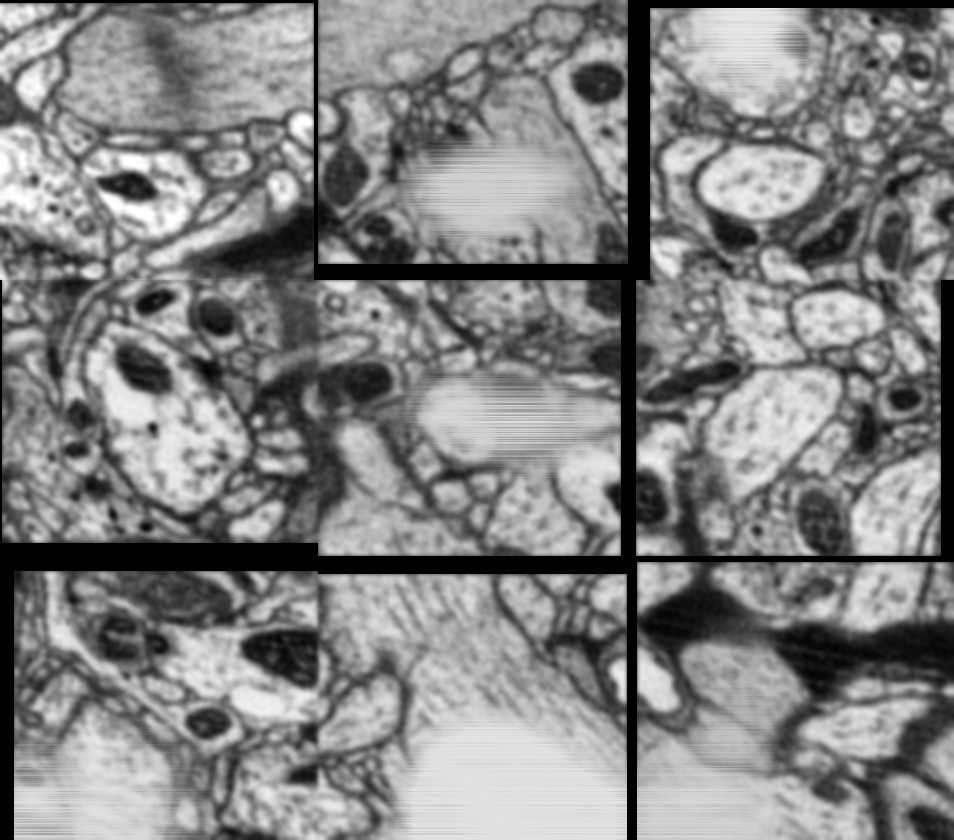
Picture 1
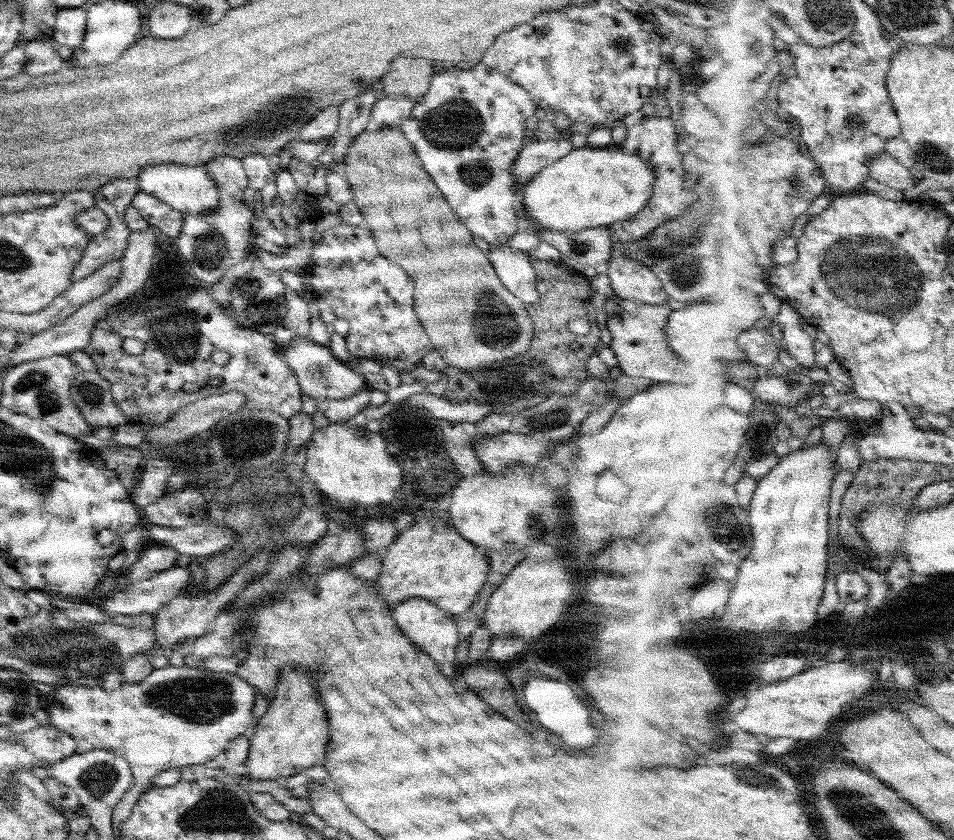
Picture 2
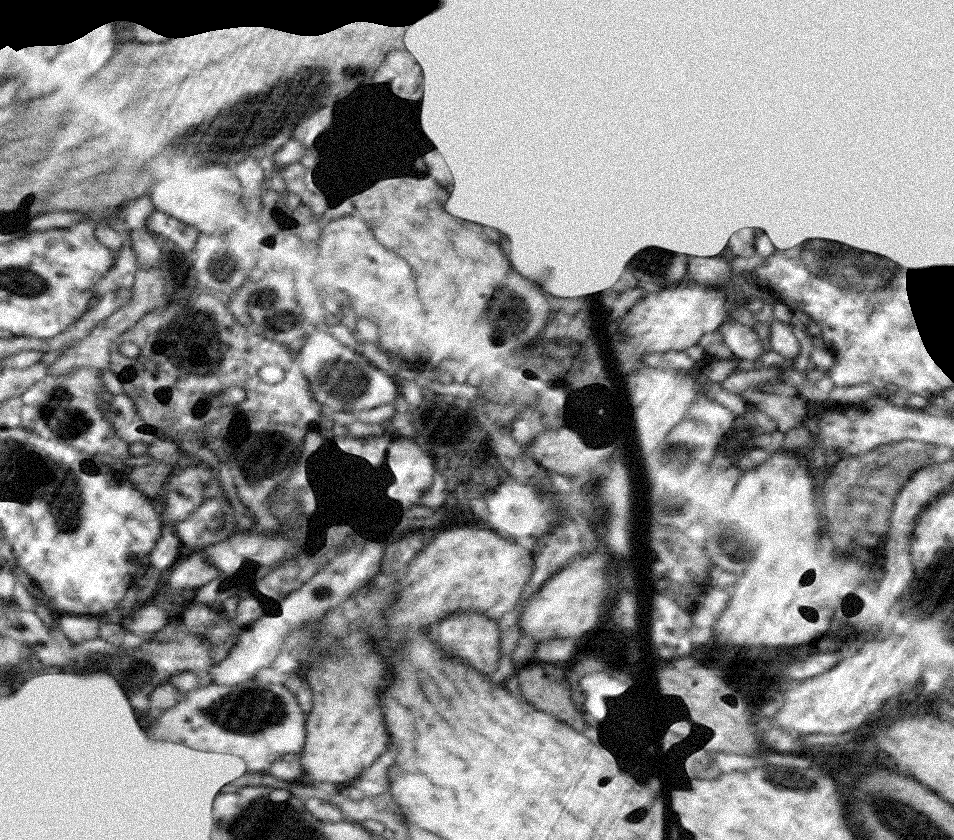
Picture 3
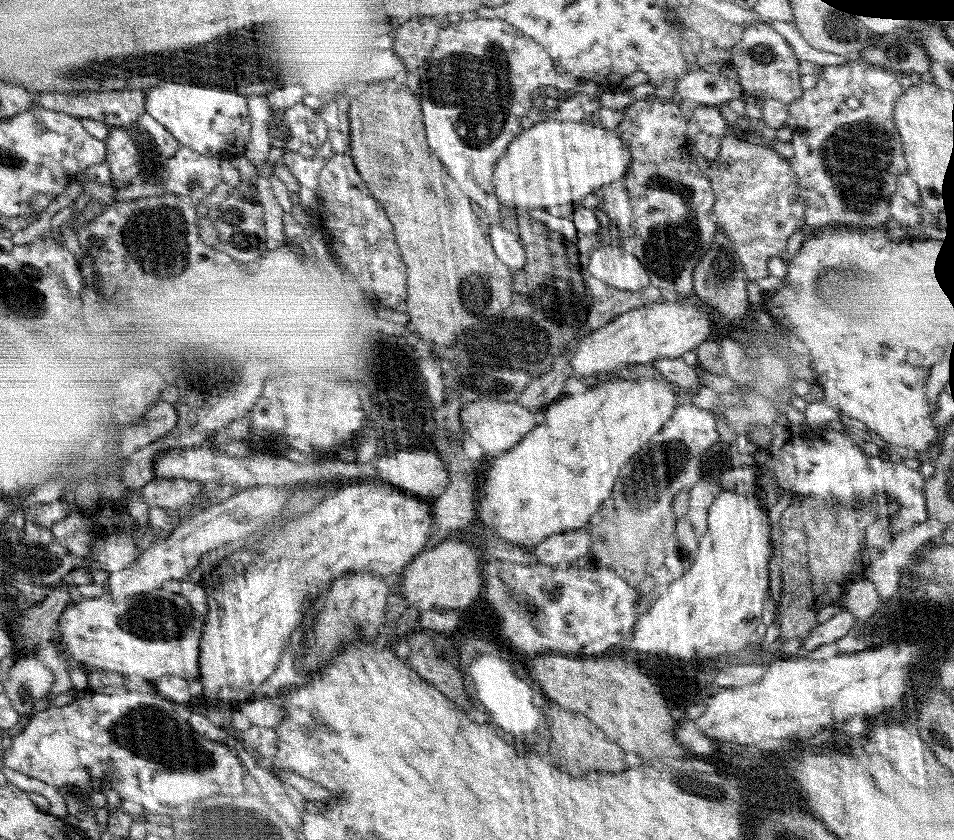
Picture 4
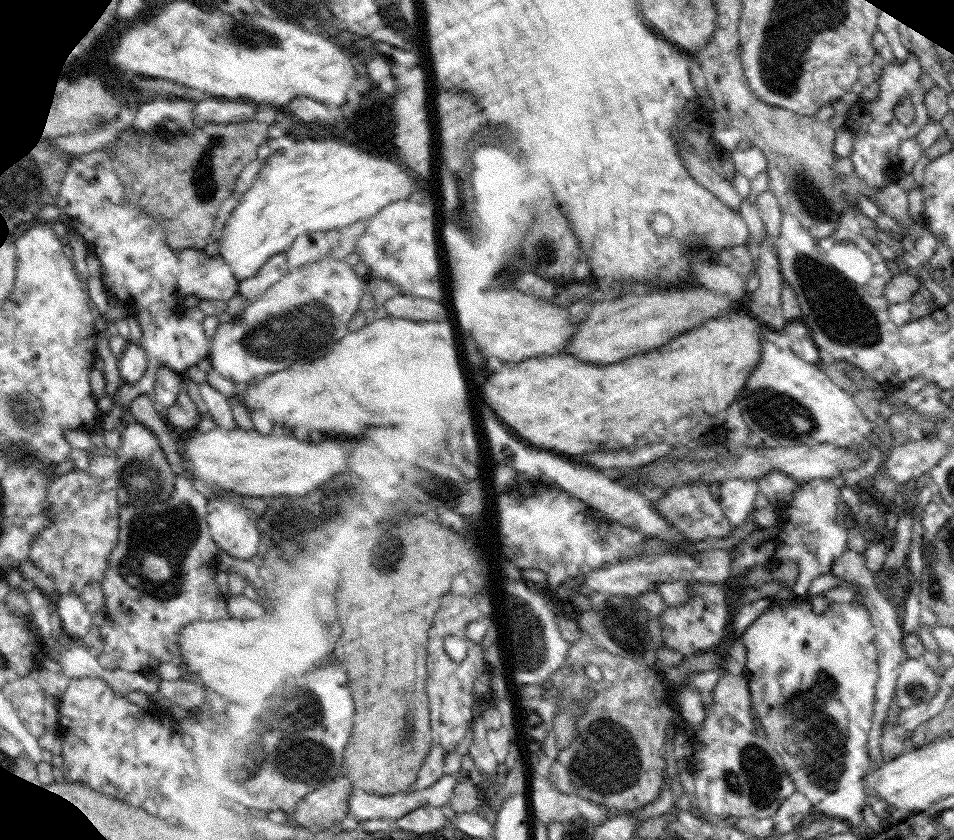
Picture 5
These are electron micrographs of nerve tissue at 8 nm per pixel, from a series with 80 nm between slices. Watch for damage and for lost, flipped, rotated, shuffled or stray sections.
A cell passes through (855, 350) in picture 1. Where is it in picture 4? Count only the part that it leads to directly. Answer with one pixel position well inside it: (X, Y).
(739, 369)

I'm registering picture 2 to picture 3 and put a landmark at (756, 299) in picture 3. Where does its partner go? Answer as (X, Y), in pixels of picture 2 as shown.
(776, 310)

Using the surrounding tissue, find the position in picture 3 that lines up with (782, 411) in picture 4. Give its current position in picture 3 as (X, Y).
(802, 386)

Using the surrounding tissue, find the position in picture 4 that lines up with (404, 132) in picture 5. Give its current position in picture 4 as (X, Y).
(654, 700)

